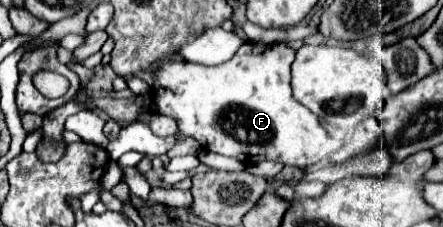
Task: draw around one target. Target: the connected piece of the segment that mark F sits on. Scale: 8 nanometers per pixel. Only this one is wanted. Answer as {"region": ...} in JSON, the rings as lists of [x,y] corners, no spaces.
{"region":[[[244,42],[244,46],[238,48],[238,52],[224,64],[218,66],[202,66],[202,64],[192,64],[184,60],[168,60],[164,62],[156,72],[154,72],[154,86],[152,86],[152,96],[154,96],[154,114],[160,116],[170,116],[178,124],[178,132],[174,136],[160,138],[152,134],[150,126],[146,120],[136,120],[130,126],[124,126],[118,134],[116,140],[110,140],[106,152],[110,160],[118,160],[122,154],[134,150],[144,156],[162,156],[166,154],[178,140],[190,136],[194,138],[202,148],[222,154],[222,156],[232,156],[240,160],[242,164],[250,166],[260,160],[274,160],[282,162],[288,166],[298,166],[306,168],[322,158],[330,156],[344,144],[344,134],[340,128],[324,124],[316,114],[312,114],[308,108],[304,108],[300,102],[294,100],[292,90],[290,90],[290,66],[296,58],[296,50],[286,46],[284,42],[276,44],[256,44],[256,42]]]}

